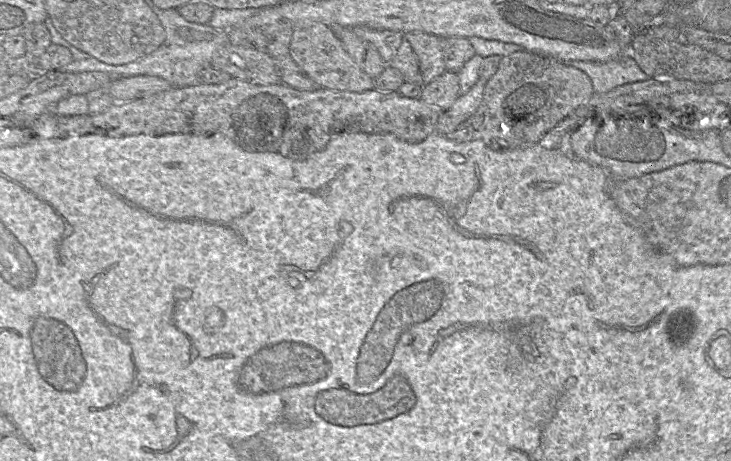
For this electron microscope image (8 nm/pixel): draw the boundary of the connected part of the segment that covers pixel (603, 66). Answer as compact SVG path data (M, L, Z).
M630 55L605 62L573 60L565 63L589 76L594 93L606 93L621 85L650 78Z

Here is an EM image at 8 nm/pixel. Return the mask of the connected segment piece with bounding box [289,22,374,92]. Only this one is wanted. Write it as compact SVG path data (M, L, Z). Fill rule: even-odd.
M316 22L309 27L293 29L289 55L319 88L351 92L374 89L374 78L358 67L340 39L323 23Z

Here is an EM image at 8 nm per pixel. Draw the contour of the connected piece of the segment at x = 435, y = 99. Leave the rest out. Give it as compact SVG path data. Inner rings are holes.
M446 70L423 87L421 99L442 111L448 110L460 96L458 73Z

